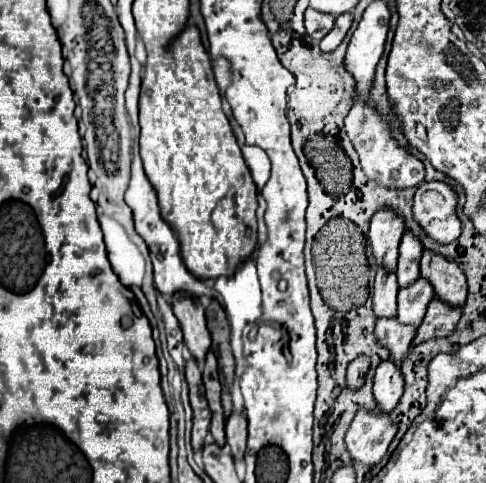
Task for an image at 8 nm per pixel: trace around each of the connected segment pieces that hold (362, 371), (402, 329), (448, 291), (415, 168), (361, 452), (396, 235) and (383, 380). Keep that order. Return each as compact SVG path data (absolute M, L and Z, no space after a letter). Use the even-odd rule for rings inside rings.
M358 357L348 365L348 375L346 375L346 385L350 387L350 391L356 391L358 387L362 387L366 373L370 367L370 359L368 357Z
M378 319L374 335L378 345L390 351L390 359L400 365L410 351L410 341L414 339L416 329L410 325L402 325L396 319Z
M424 251L420 259L420 277L424 277L440 301L450 307L462 307L466 301L466 275L454 261L432 251Z
M354 103L346 117L346 133L360 157L362 171L366 177L382 187L394 187L394 189L408 189L418 187L424 181L424 165L420 159L410 155L406 149L402 149L394 137L388 131L386 121L376 113L374 103Z
M360 409L346 433L346 449L350 457L366 467L374 467L386 455L396 425L388 415Z
M384 207L372 217L368 239L370 239L376 267L382 267L386 271L396 269L398 245L400 245L402 233L404 233L404 223L390 209Z
M390 359L380 363L374 375L374 399L378 409L390 413L400 401L402 391L404 391L404 379L400 375L400 369Z

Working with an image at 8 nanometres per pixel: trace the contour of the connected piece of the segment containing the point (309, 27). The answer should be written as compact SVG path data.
M306 9L304 13L306 21L306 31L314 41L320 41L332 27L334 27L334 17L328 13L318 13L316 9Z

